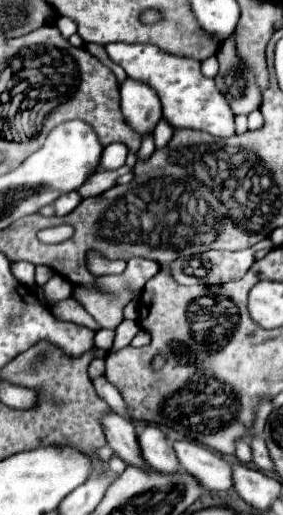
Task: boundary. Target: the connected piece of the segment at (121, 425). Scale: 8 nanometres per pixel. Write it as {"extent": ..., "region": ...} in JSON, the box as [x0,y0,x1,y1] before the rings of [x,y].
{"extent":[103,413,151,471],"region":[[[109,413],[103,417],[103,429],[107,435],[107,445],[119,455],[127,465],[141,467],[143,471],[151,471],[151,467],[141,459],[141,447],[137,443],[135,425],[117,413]]]}

